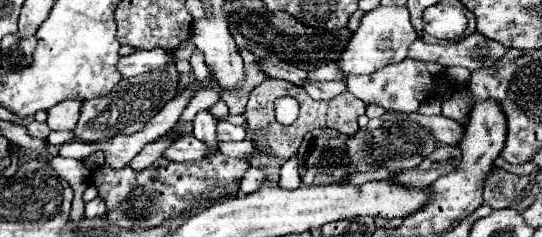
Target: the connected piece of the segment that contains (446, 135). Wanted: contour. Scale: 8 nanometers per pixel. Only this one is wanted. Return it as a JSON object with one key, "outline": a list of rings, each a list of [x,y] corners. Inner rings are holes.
{"outline":[[[410,113],[408,117],[412,117],[412,121],[428,127],[432,131],[432,135],[442,143],[442,145],[458,145],[464,139],[464,125],[460,125],[454,119],[448,119],[444,115],[438,117],[422,117],[418,113]]]}

